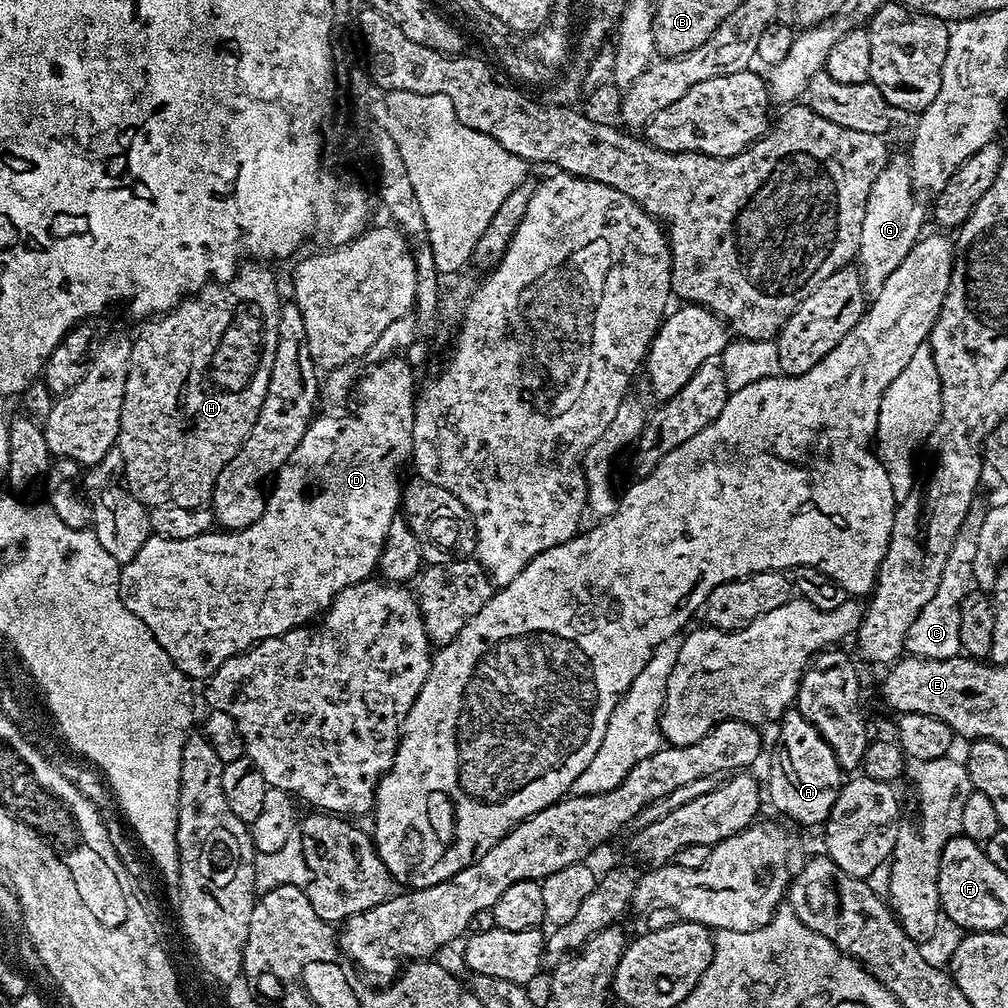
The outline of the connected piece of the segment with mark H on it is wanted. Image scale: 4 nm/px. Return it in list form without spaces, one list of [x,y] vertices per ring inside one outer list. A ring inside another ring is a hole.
[[[241,267],[227,282],[209,282],[200,289],[195,298],[185,299],[176,305],[171,312],[153,319],[140,332],[140,337],[132,340],[132,353],[128,363],[128,377],[126,378],[126,394],[122,398],[122,418],[120,419],[120,433],[116,439],[120,460],[124,463],[123,483],[128,493],[145,508],[151,510],[158,506],[186,506],[187,508],[202,508],[211,501],[214,482],[218,474],[238,454],[242,442],[252,429],[252,423],[258,418],[258,410],[262,410],[262,402],[266,398],[266,386],[270,386],[270,370],[274,366],[274,354],[278,346],[278,318],[282,307],[282,299],[276,293],[276,280],[267,272],[267,267]],[[194,332],[220,332],[220,338],[214,344],[214,366],[204,370],[202,374],[194,374]]]

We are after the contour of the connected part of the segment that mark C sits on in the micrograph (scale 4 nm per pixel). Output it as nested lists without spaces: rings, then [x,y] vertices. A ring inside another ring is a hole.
[[[971,510],[963,519],[958,534],[951,544],[947,555],[945,569],[938,582],[934,597],[926,602],[918,612],[918,617],[907,630],[905,651],[911,656],[926,657],[928,660],[945,660],[961,653],[961,603],[971,591],[973,585],[973,560],[978,548],[978,533],[981,530],[985,511]]]

